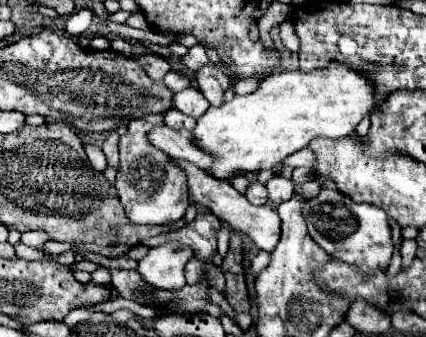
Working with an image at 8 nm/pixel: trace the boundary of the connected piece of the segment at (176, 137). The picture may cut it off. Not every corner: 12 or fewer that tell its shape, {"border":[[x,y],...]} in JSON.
{"border":[[155,127],[149,141],[175,161],[211,169],[213,157],[187,129]]}

